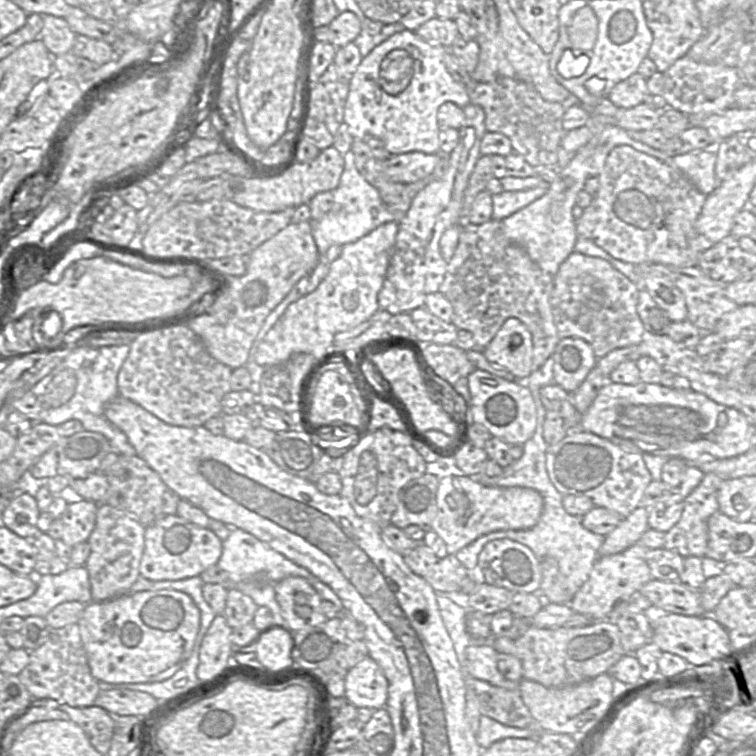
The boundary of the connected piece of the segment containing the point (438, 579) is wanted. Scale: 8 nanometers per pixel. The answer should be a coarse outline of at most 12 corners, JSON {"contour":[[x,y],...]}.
{"contour":[[424,543],[403,555],[436,592],[459,592],[472,574]]}

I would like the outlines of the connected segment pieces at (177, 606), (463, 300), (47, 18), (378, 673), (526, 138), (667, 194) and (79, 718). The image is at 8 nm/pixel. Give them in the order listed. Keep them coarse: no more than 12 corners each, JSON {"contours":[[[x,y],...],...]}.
{"contours":[[[181,591],[86,604],[99,682],[161,682],[189,658],[200,610]],[[501,220],[460,228],[438,292],[483,352],[507,319],[533,372],[560,341],[553,276]],[[42,15],[39,39],[52,57],[71,52],[77,34],[67,21]],[[368,655],[345,676],[356,708],[380,709],[388,680]],[[505,76],[466,84],[486,131],[557,167],[567,104]],[[611,150],[578,236],[632,264],[697,266],[707,195]],[[59,705],[107,755],[114,734],[109,712],[98,706]]]}

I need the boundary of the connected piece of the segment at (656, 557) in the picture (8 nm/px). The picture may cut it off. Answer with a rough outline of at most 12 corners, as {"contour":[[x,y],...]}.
{"contour":[[665,548],[648,550],[655,580],[678,581],[684,557]]}

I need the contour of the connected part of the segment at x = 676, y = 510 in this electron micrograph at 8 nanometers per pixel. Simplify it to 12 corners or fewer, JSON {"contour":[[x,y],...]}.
{"contour":[[672,493],[649,509],[648,526],[668,532],[681,518],[684,497]]}

